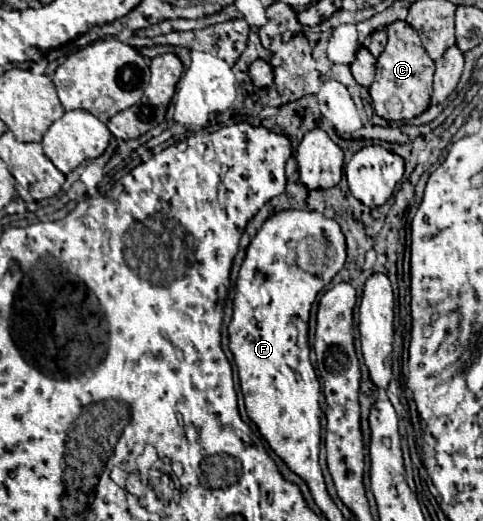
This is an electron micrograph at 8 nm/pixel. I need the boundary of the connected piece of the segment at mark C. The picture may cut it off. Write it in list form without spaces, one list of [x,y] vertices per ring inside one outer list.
[[[395,21],[387,27],[387,47],[377,59],[377,75],[369,87],[371,105],[375,113],[387,121],[403,121],[421,115],[429,107],[431,81],[435,63],[421,45],[417,31],[405,21]]]

